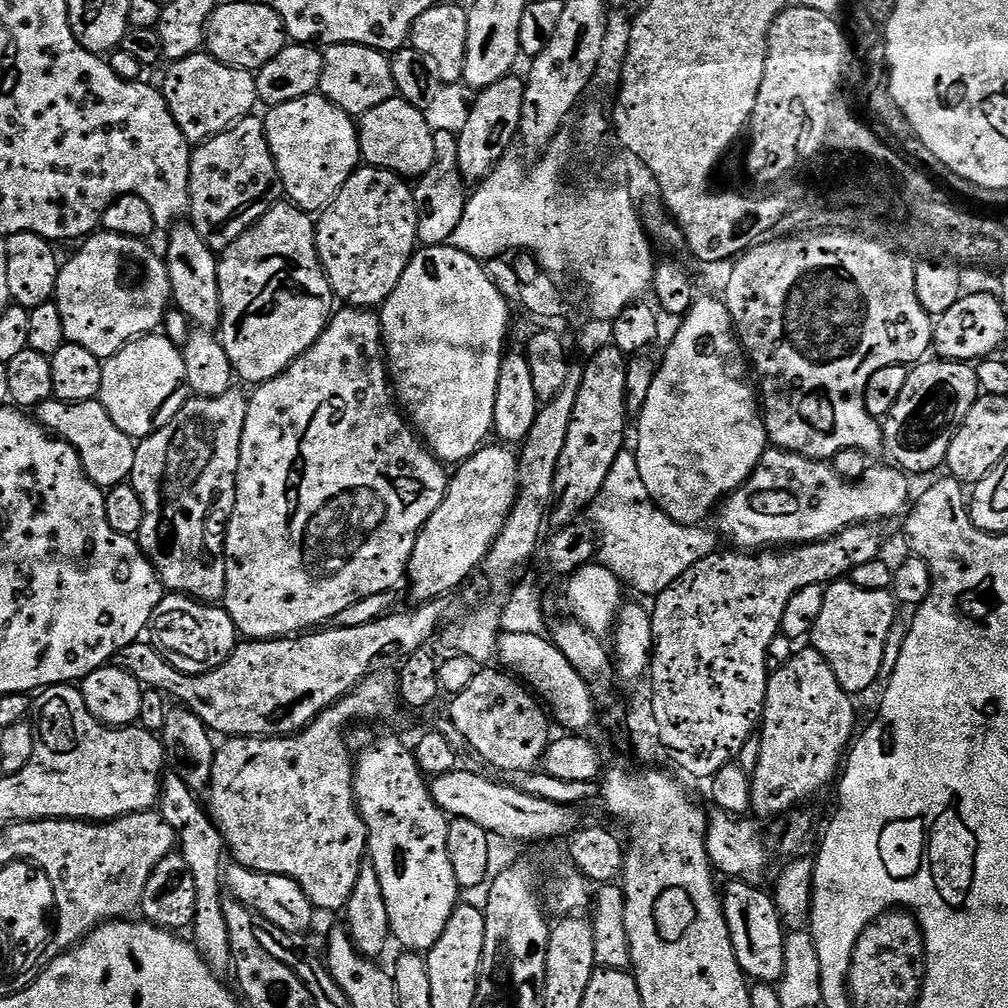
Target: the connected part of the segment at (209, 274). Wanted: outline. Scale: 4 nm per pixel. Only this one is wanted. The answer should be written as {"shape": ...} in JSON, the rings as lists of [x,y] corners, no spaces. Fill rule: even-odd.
{"shape":[[[177,222],[172,225],[168,236],[166,263],[172,298],[175,307],[180,307],[200,330],[216,330],[220,327],[220,291],[218,290],[218,256],[214,249],[198,234],[190,222]]]}

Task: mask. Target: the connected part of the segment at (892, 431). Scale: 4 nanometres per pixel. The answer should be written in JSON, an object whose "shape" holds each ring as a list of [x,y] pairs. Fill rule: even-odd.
{"shape":[[[943,358],[917,363],[909,371],[906,386],[898,402],[894,402],[894,410],[883,421],[886,452],[908,474],[943,469],[954,434],[958,434],[966,414],[970,414],[970,406],[974,406],[981,394],[976,369],[971,363]]]}

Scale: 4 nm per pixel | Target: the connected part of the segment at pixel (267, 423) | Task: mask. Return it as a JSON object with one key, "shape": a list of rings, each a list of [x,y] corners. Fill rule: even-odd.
{"shape":[[[344,306],[341,307],[341,309],[341,312],[339,309],[339,311],[333,315],[332,321],[326,326],[326,330],[320,335],[318,342],[314,342],[314,346],[310,346],[310,350],[306,350],[306,354],[302,354],[285,372],[278,374],[273,380],[267,380],[266,383],[259,385],[259,387],[253,391],[256,393],[251,393],[248,402],[246,426],[242,430],[240,465],[238,466],[238,474],[236,475],[236,511],[233,512],[231,518],[228,520],[228,535],[224,545],[224,552],[228,555],[228,569],[226,570],[226,586],[224,587],[224,598],[222,601],[224,611],[228,612],[230,618],[236,623],[237,633],[248,640],[278,640],[281,638],[291,638],[297,634],[304,634],[309,630],[316,630],[321,626],[327,625],[332,621],[336,614],[342,613],[342,610],[349,609],[349,607],[354,606],[355,603],[362,602],[364,598],[368,598],[371,595],[382,594],[383,592],[392,592],[393,589],[395,589],[395,584],[398,583],[399,580],[403,581],[405,577],[407,577],[408,563],[412,557],[412,551],[416,546],[416,540],[420,536],[420,531],[426,526],[430,514],[434,514],[434,510],[438,510],[438,506],[442,506],[442,498],[448,489],[450,476],[446,471],[445,465],[436,459],[436,455],[432,453],[431,448],[427,447],[423,439],[417,435],[413,425],[402,415],[401,409],[394,399],[394,392],[390,387],[390,373],[386,367],[384,335],[380,329],[379,315],[377,315],[375,311],[367,308]]]}

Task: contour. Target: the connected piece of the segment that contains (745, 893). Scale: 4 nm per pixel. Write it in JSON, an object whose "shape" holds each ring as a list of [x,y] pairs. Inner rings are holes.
{"shape":[[[732,882],[727,886],[729,888],[725,887],[722,892],[722,903],[738,966],[749,981],[779,985],[786,966],[786,924],[776,907],[775,899],[769,893],[767,896],[763,887],[754,884]]]}

